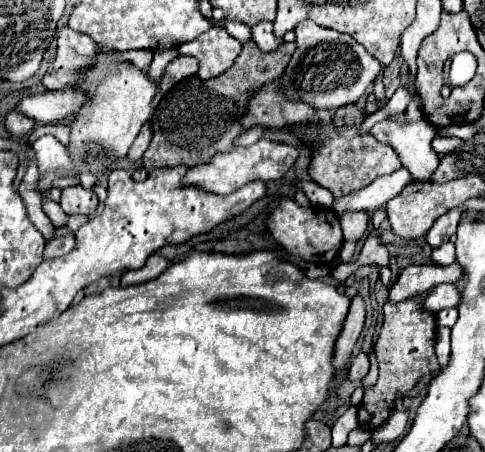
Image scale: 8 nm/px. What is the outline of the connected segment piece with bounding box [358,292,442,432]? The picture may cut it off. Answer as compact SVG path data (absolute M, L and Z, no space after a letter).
M428 292L418 294L418 296L414 296L414 298L408 298L408 300L402 300L402 302L398 302L398 304L394 304L394 302L390 302L390 300L384 304L384 324L382 324L380 336L378 336L378 340L376 340L376 344L374 344L374 354L376 354L376 358L378 358L380 376L378 376L376 386L372 386L372 388L368 388L368 390L364 392L364 400L362 400L362 404L358 406L358 424L360 424L360 428L364 428L364 430L368 430L368 432L380 428L380 426L390 418L390 412L392 412L392 408L394 408L394 402L396 402L398 398L404 398L404 396L420 382L422 376L432 374L432 372L438 374L438 372L442 370L440 364L438 364L436 352L434 352L436 328L438 328L438 326L436 326L436 316L434 316L432 312L424 312L424 308L422 308L422 302L424 302L424 296L426 296L426 294L428 294Z

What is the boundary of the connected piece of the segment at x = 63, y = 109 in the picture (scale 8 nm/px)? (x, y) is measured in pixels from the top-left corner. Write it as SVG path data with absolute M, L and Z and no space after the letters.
M76 88L56 90L56 92L42 92L42 94L30 94L24 96L14 110L26 112L30 118L42 124L56 124L66 118L72 118L74 112L80 110L80 106L86 104L86 94Z

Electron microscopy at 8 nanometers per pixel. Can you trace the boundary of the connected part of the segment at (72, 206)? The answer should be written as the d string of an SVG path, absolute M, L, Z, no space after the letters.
M72 186L72 188L62 190L60 206L70 216L74 216L74 214L92 214L98 206L98 198L96 198L94 190L86 190L82 186Z

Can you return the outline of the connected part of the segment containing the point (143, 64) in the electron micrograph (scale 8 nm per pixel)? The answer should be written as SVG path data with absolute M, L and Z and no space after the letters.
M130 50L118 58L120 62L128 62L140 70L146 70L152 62L152 52L150 50Z

